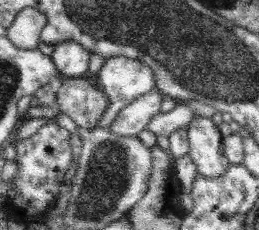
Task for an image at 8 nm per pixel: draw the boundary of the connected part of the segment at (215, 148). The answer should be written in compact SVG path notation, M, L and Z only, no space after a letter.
M194 114L184 128L187 131L186 141L189 145L187 156L195 163L197 173L208 179L216 179L221 176L230 163L221 152L220 132L212 120Z

